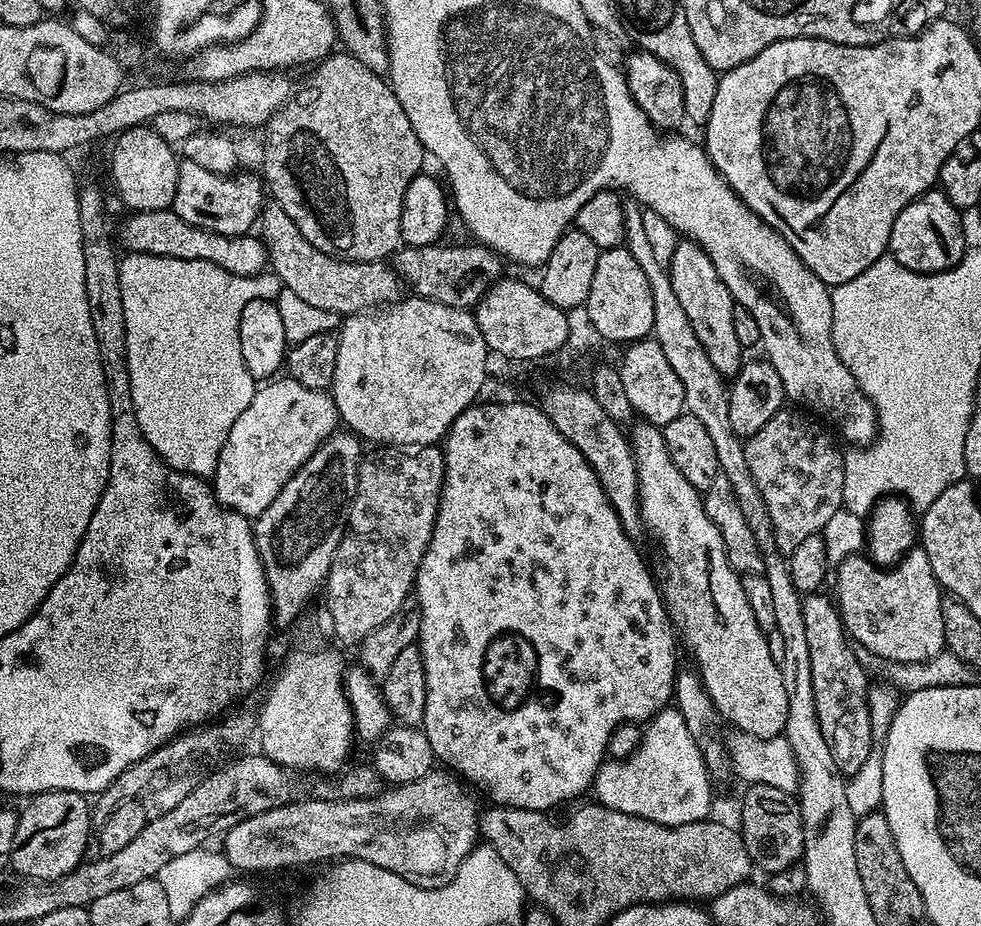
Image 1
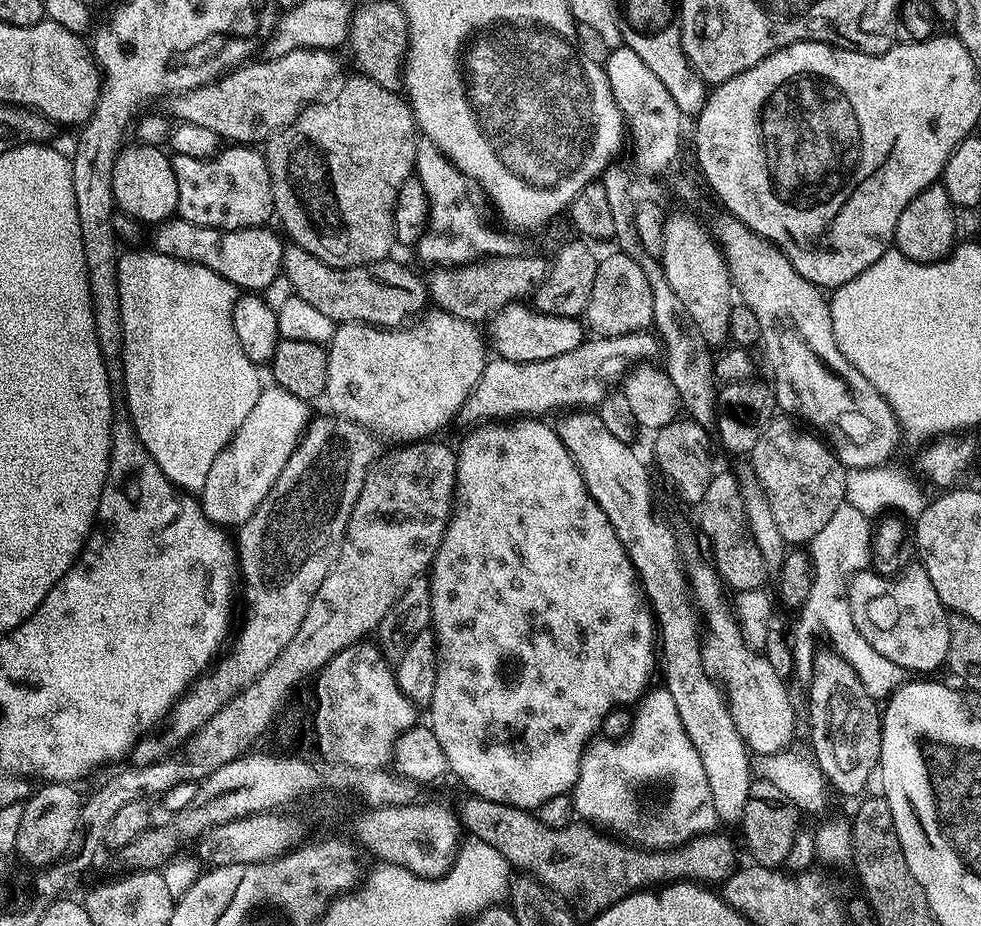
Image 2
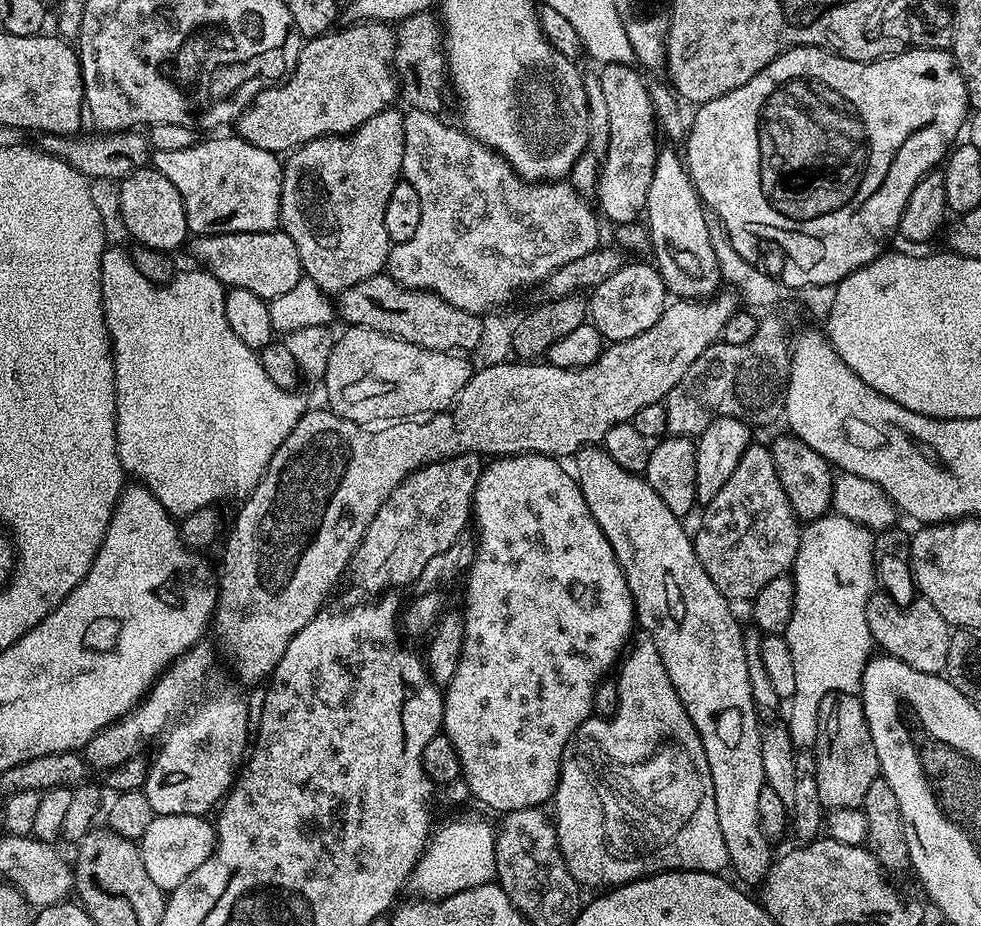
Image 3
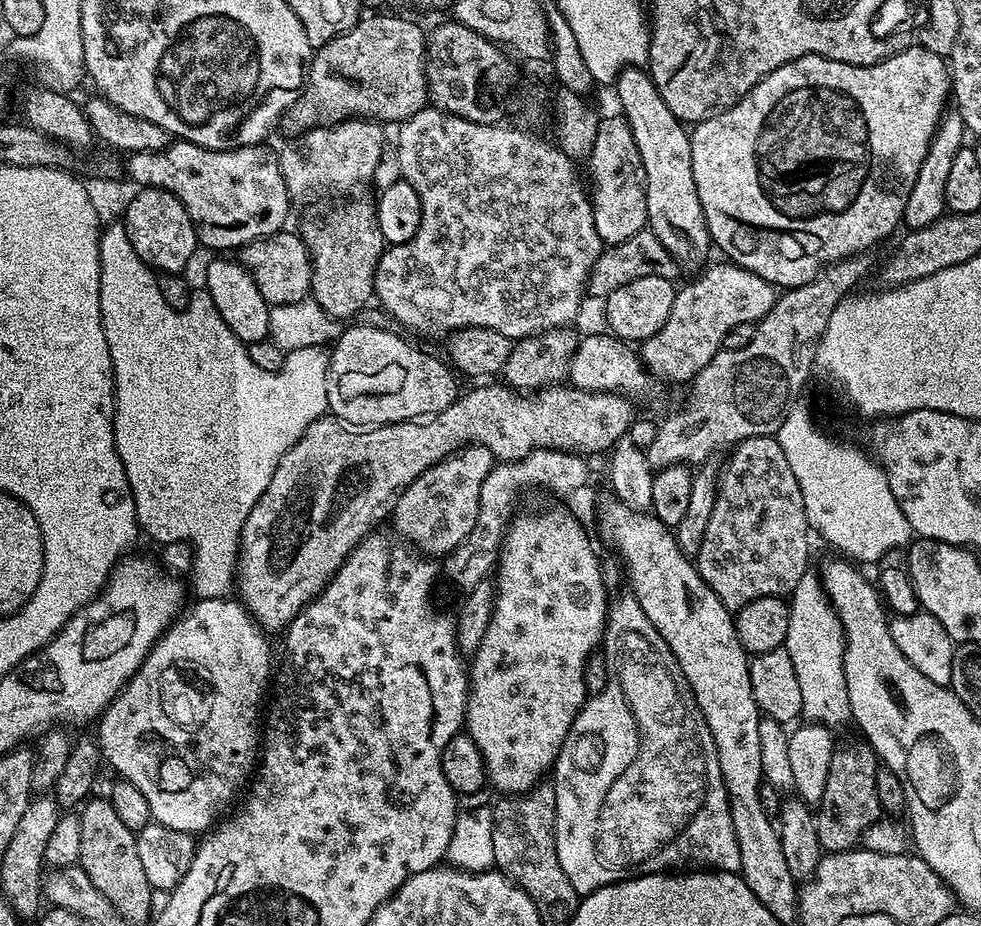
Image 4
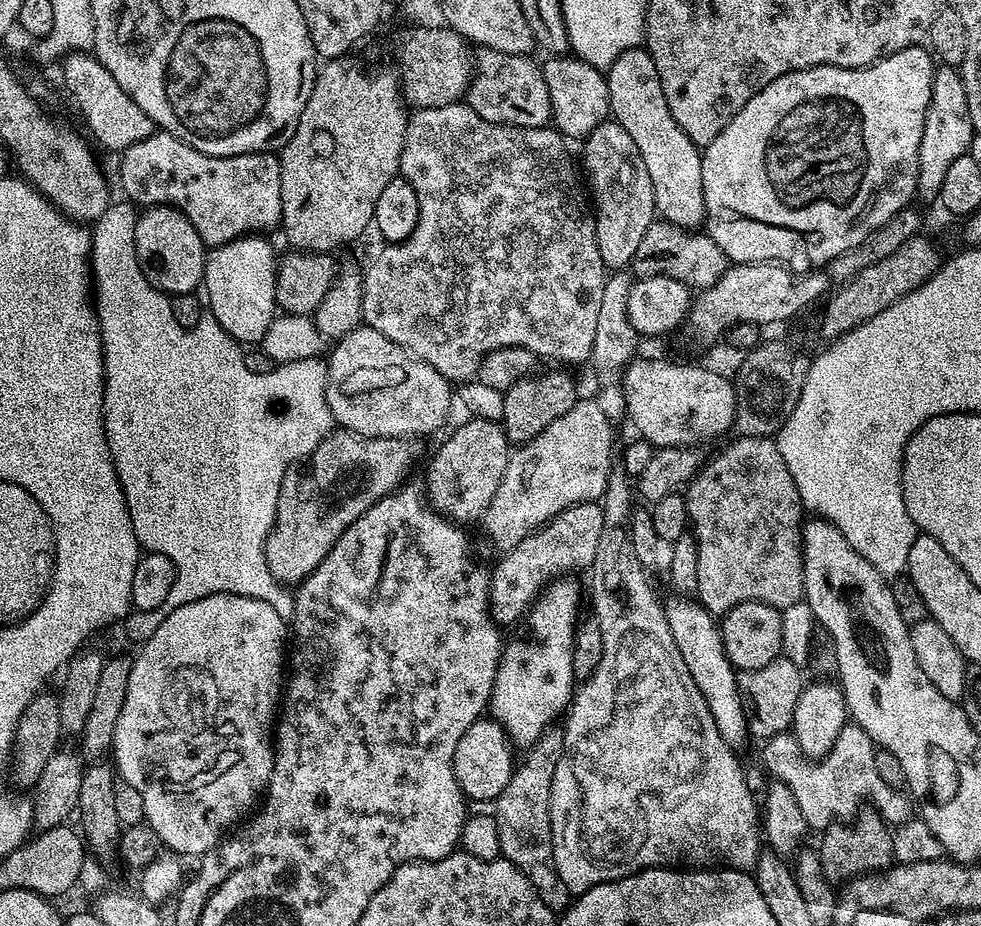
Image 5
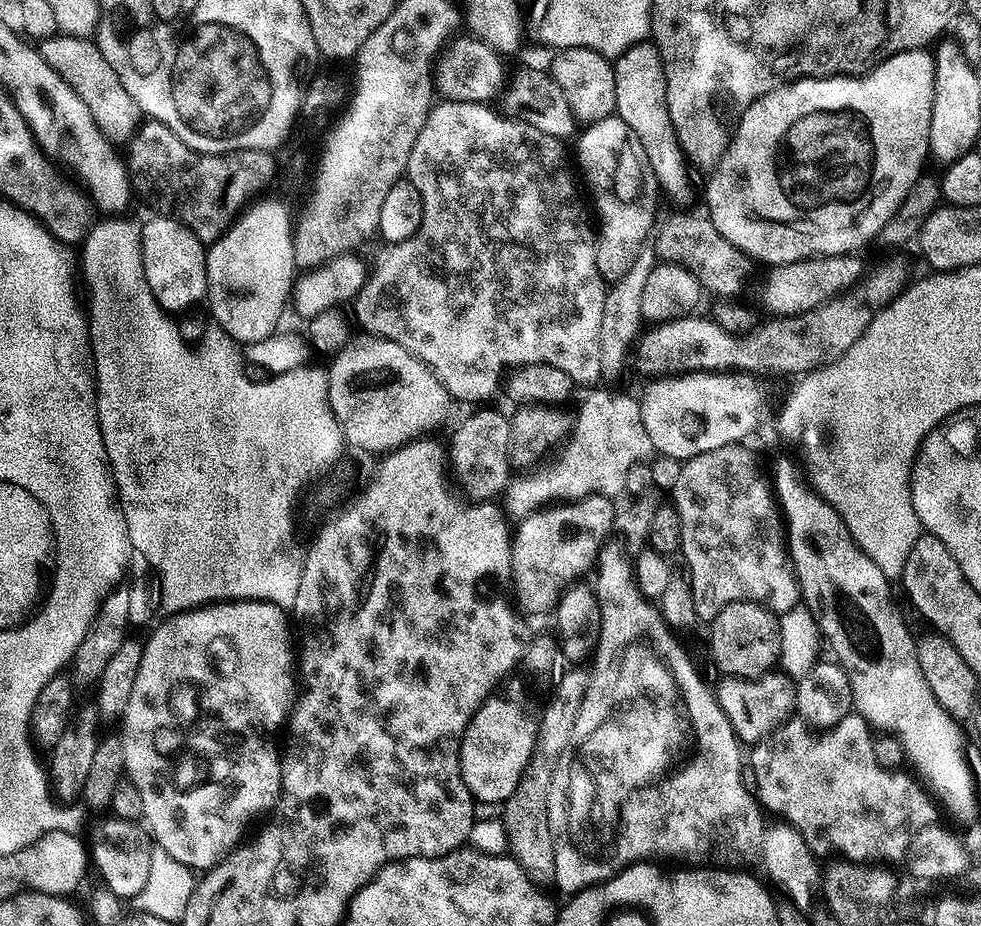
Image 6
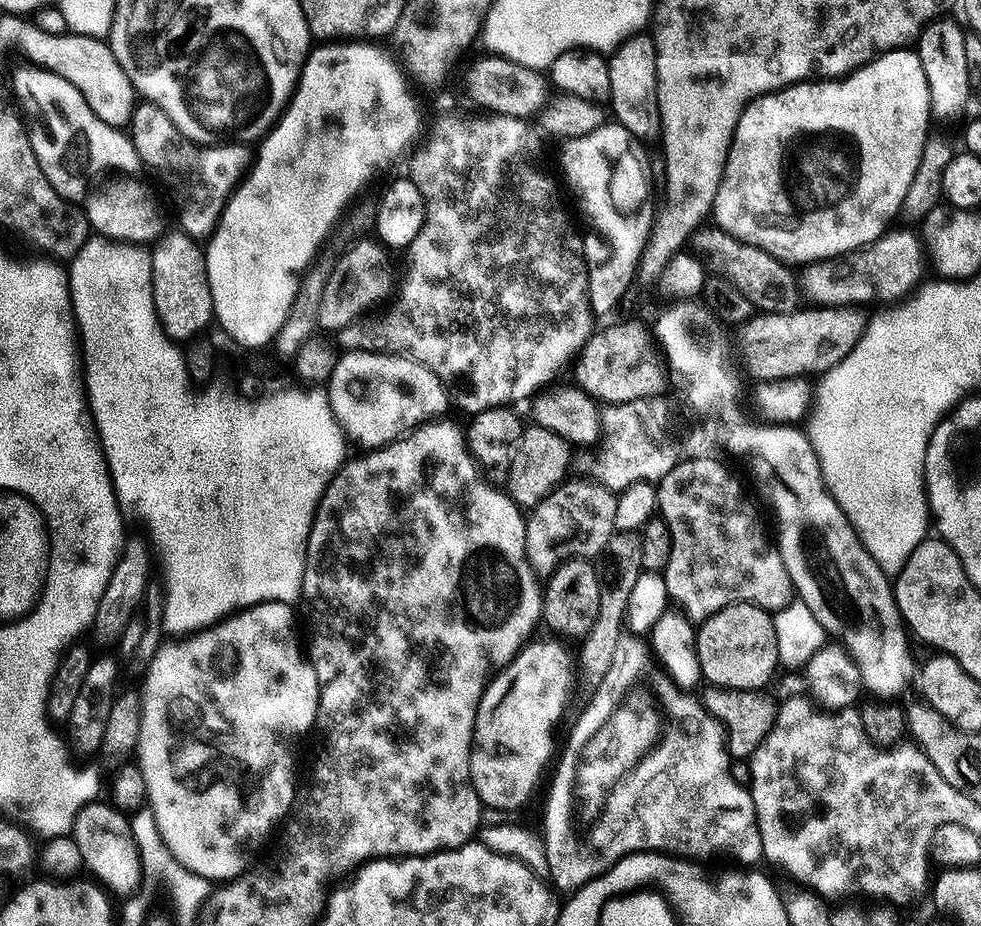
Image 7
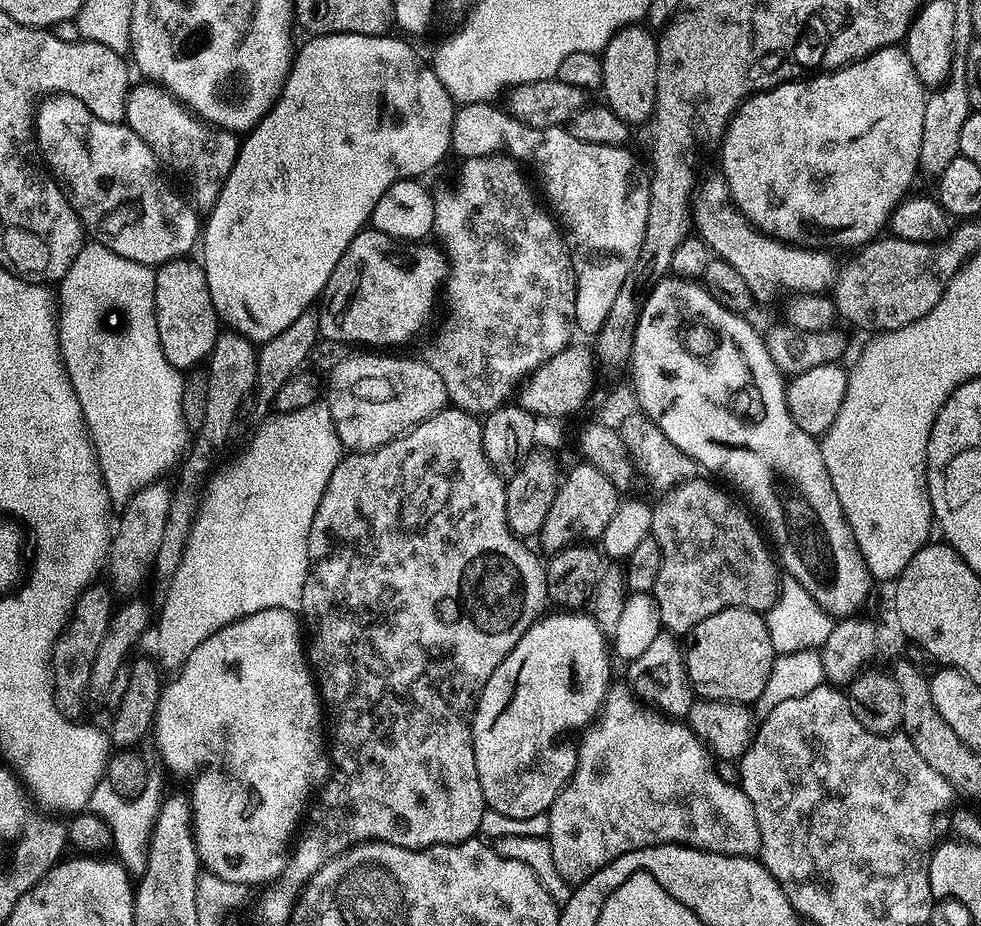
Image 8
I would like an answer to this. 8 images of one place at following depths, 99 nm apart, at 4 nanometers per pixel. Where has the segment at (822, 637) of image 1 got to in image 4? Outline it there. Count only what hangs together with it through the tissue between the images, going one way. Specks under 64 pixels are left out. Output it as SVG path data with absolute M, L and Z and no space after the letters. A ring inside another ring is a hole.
M859 743L837 747L830 762L826 788L814 816L818 842L825 853L844 852L857 847L861 843L861 832L882 816L876 789L878 757L871 744Z

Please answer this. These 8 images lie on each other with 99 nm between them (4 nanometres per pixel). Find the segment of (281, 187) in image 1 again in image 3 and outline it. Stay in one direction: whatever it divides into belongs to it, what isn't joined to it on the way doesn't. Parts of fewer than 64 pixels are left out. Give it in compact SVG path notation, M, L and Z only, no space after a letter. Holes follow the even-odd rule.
M395 107L386 109L384 112L374 114L362 126L358 126L355 132L348 134L333 134L330 136L320 136L316 140L311 140L293 148L287 153L283 161L284 181L282 182L282 202L280 203L280 228L298 246L298 258L305 277L308 276L317 284L321 293L341 294L348 288L358 285L364 279L378 275L385 271L388 262L388 249L390 241L386 234L386 202L390 202L390 190L402 179L404 167L402 166L402 154L404 153L404 112Z

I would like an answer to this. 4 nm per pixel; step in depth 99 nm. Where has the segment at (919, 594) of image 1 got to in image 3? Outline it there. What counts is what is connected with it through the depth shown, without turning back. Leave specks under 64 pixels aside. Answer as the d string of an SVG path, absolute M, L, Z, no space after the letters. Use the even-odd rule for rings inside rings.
M874 594L862 615L870 626L875 647L881 653L906 662L906 666L914 666L914 670L940 674L947 669L952 632L942 614L938 614L928 600L918 598L908 608L900 608L889 596Z

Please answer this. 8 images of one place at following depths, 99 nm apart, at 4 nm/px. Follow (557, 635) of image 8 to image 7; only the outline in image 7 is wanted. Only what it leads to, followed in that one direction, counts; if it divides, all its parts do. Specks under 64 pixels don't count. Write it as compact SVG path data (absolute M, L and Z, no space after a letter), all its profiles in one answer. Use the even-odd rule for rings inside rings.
M535 640L525 644L505 668L499 669L489 679L476 711L476 725L472 731L470 778L474 790L483 807L497 808L507 814L512 814L515 808L522 807L531 798L552 756L552 731L572 700L573 653L571 656L567 646L556 640Z

